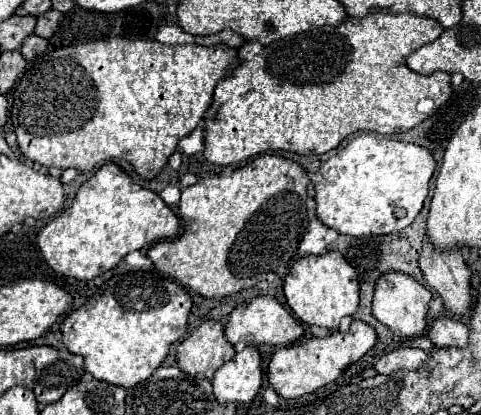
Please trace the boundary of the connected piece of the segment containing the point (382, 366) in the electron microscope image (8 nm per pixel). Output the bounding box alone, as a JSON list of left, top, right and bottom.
[374,348,428,374]

